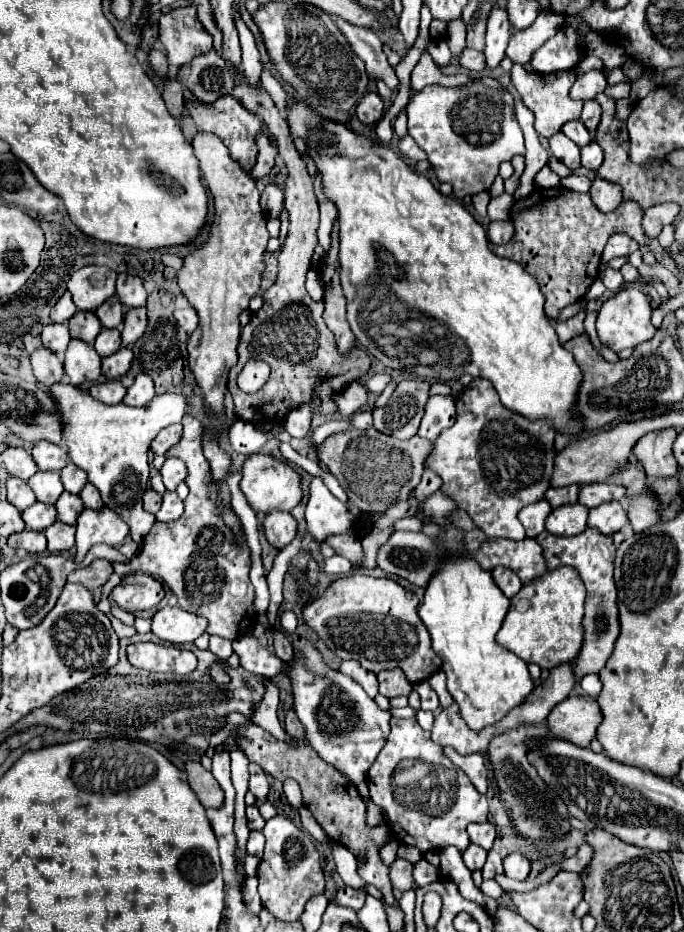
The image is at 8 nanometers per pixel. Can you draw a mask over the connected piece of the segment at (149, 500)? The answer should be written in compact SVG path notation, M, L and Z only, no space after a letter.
M147 489L145 495L143 495L143 507L149 513L157 513L159 507L161 507L161 495L157 491L153 491L153 489Z

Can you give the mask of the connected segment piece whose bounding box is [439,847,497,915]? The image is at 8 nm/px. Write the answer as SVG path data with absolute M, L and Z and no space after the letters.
M443 847L439 857L441 857L441 873L459 887L461 895L469 901L479 903L489 915L493 915L495 909L497 909L497 901L485 897L477 889L477 885L471 879L471 871L465 867L465 863L461 859L461 851L457 851L455 847Z

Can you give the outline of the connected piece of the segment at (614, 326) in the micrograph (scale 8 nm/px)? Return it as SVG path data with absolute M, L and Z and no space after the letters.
M625 287L623 291L609 297L603 307L599 309L597 317L597 331L603 345L613 351L621 351L627 347L635 347L649 337L655 335L655 327L651 327L651 299L637 287Z

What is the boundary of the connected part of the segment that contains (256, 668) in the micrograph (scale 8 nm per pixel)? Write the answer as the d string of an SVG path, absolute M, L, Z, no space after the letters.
M243 635L243 637L235 639L233 651L239 655L239 661L245 671L263 675L267 679L275 677L283 667L287 667L287 663L283 663L279 657L269 653L269 649L251 635Z

